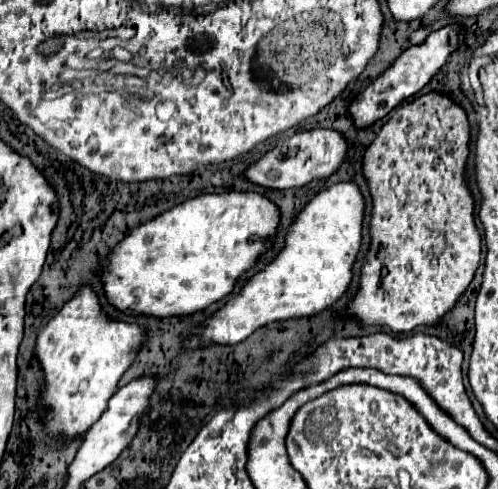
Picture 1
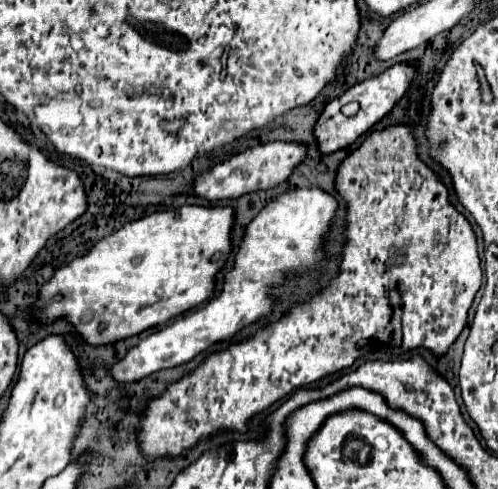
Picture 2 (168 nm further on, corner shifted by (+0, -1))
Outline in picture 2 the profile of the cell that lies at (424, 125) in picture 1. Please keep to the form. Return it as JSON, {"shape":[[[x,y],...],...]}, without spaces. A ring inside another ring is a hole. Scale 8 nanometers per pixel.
{"shape":[[[396,125],[370,133],[364,143],[340,163],[334,187],[346,201],[346,243],[342,249],[340,273],[316,297],[292,305],[284,317],[264,325],[244,341],[206,355],[194,371],[186,373],[178,383],[170,383],[162,397],[148,401],[144,419],[136,425],[136,439],[144,457],[150,461],[160,457],[176,459],[182,451],[192,449],[202,439],[212,439],[216,433],[246,433],[248,421],[278,399],[286,397],[294,389],[350,367],[357,359],[358,341],[366,339],[391,346],[392,305],[386,281],[392,277],[398,279],[398,291],[404,299],[403,352],[428,349],[434,357],[442,357],[458,339],[466,325],[468,309],[482,283],[478,245],[466,217],[450,205],[448,189],[440,183],[434,171],[418,159],[412,129]]]}

